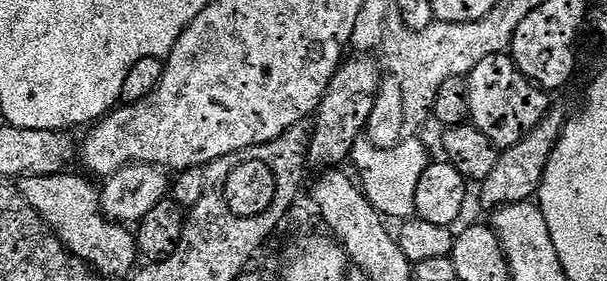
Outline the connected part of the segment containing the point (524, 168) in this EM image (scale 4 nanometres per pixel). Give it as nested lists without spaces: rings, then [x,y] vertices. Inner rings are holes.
[[[558,106],[551,107],[536,129],[501,153],[496,168],[480,186],[482,188],[480,200],[486,209],[493,211],[503,206],[514,206],[517,203],[531,201],[537,195],[551,154],[562,137],[567,121],[568,116],[562,109]]]

